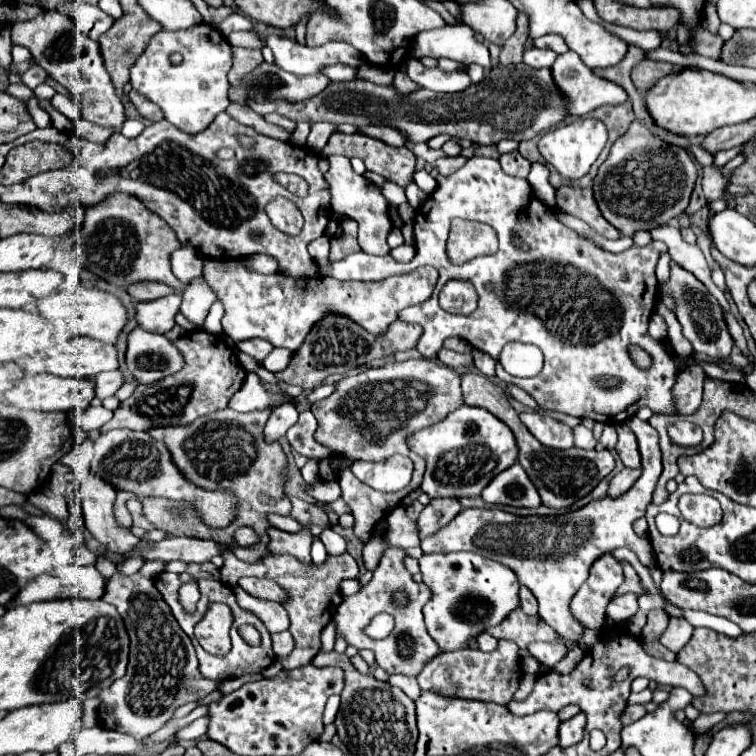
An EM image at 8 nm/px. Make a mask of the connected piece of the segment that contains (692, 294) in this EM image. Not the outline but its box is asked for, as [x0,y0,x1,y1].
[660,262,734,360]

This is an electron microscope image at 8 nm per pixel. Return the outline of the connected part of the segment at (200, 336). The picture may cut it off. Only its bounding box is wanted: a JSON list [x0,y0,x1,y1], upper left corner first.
[102,330,246,432]

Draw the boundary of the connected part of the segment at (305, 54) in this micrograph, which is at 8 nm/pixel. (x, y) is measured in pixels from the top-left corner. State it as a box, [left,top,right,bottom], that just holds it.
[266,36,364,76]

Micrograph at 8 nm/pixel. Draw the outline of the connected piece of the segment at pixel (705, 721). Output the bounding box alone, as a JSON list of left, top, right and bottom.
[692,714,726,736]

